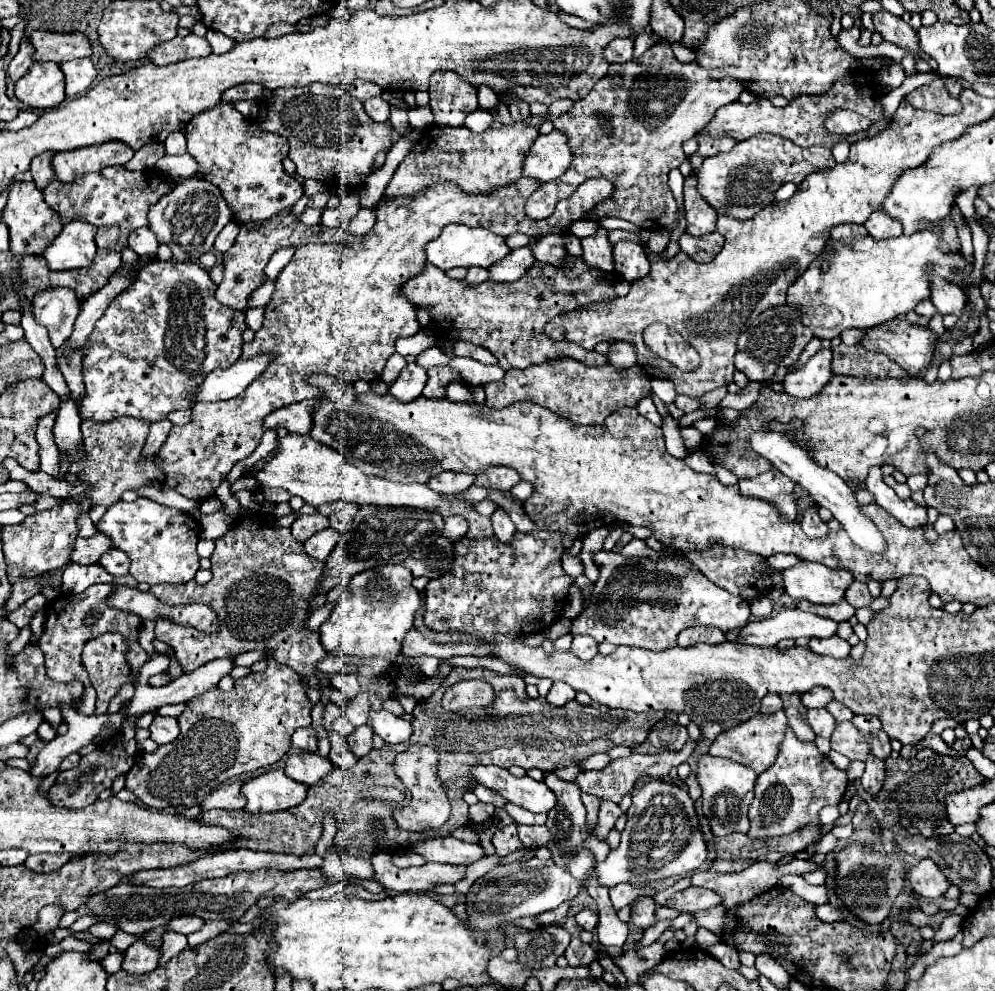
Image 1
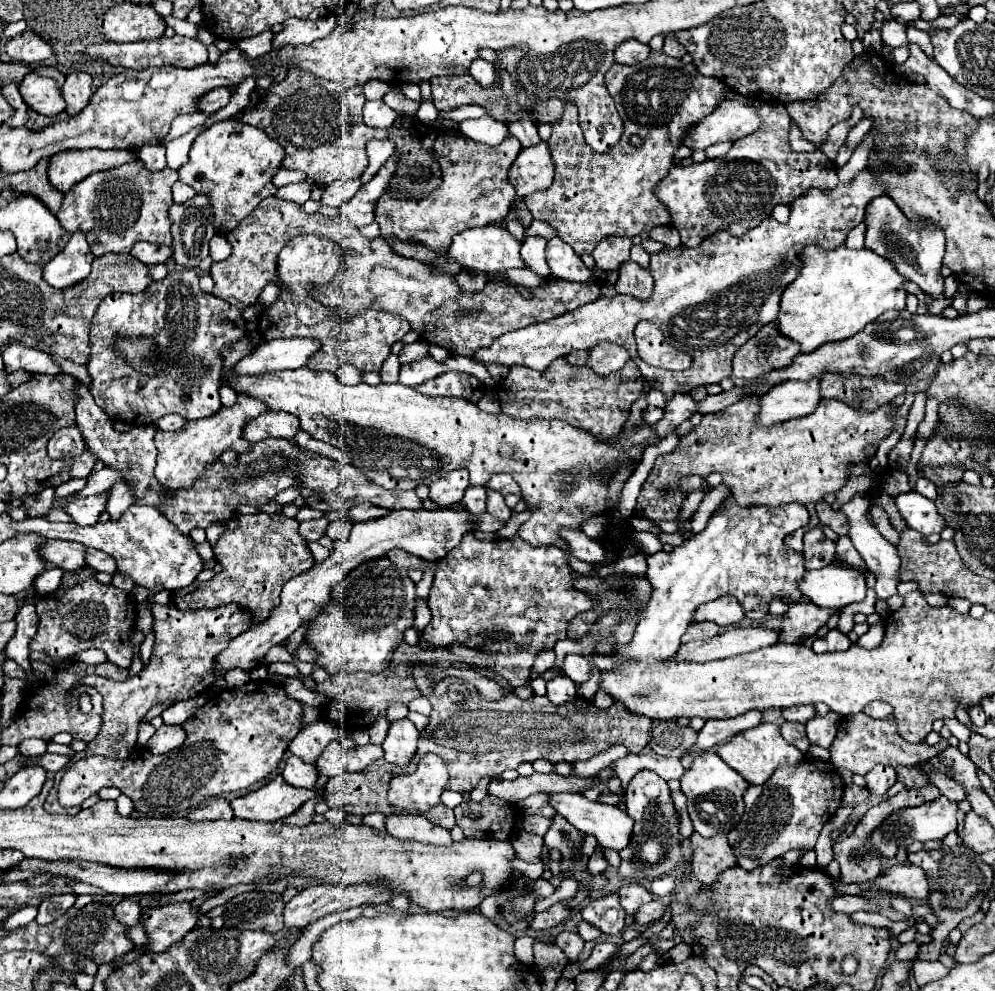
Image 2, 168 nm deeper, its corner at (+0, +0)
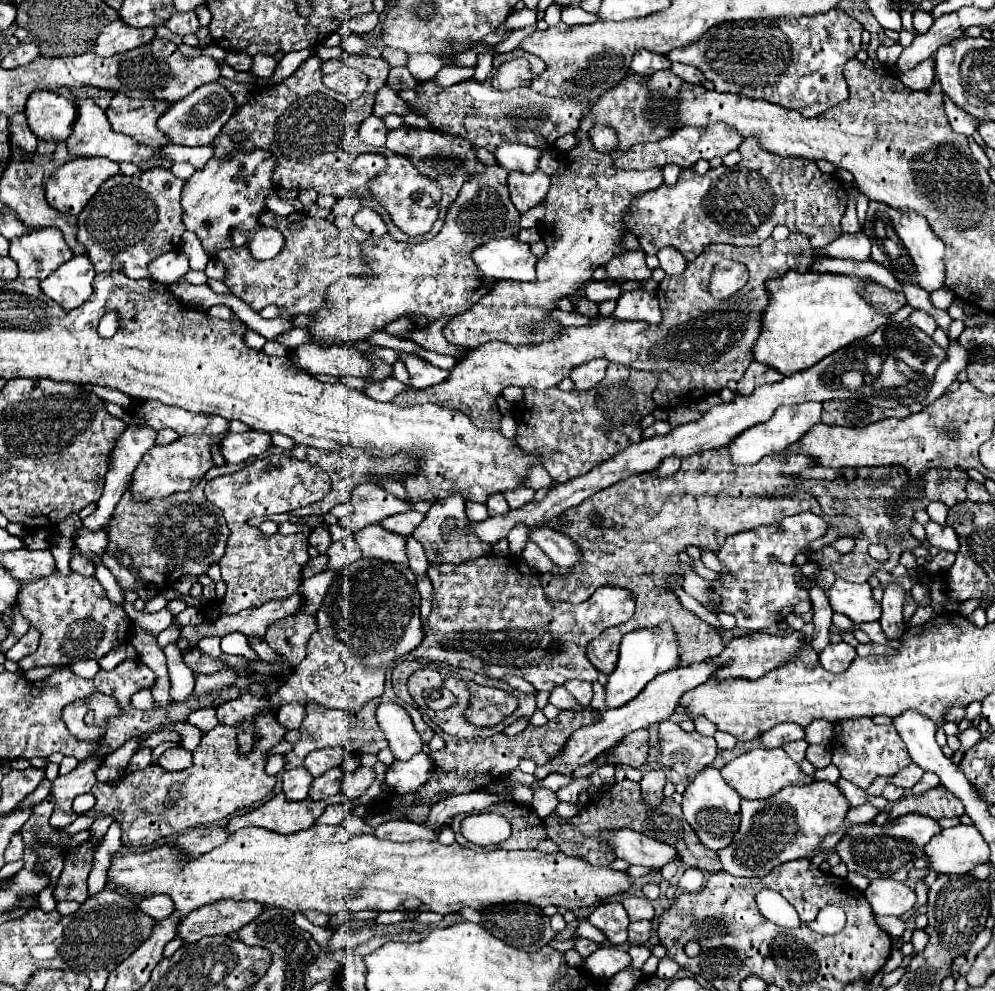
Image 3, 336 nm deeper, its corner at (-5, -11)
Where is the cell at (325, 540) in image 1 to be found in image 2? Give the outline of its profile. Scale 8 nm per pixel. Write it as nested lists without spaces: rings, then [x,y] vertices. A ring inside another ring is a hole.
[[[324,535],[324,537],[320,537],[318,541],[308,543],[308,547],[310,547],[312,555],[314,555],[314,561],[324,561],[324,559],[328,559],[328,555],[330,555],[330,551],[332,551],[332,539],[328,539],[328,537]]]

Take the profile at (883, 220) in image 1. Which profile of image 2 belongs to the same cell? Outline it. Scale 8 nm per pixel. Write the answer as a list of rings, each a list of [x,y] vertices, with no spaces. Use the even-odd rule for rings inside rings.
[[[880,195],[872,199],[872,203],[866,209],[864,223],[866,223],[866,247],[868,249],[896,263],[896,269],[906,279],[916,283],[934,301],[948,299],[944,295],[944,277],[940,273],[942,255],[944,255],[944,233],[936,225],[928,225],[924,221],[920,223],[910,221],[888,195]]]

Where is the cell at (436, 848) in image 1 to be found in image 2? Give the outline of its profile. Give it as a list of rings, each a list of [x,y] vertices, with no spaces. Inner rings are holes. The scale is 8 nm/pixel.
[[[388,815],[386,829],[392,837],[400,841],[418,841],[418,843],[442,845],[442,847],[452,845],[450,831],[430,823],[422,815]]]

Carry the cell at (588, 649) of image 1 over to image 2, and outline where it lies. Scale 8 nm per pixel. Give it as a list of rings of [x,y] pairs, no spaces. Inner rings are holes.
[[[568,653],[562,671],[566,677],[570,677],[574,683],[584,683],[592,677],[592,667],[590,667],[592,655],[578,655],[578,653]]]

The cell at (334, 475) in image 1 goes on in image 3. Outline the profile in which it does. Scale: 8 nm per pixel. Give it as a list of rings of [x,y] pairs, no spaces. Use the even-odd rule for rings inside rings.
[[[371,482],[353,488],[349,502],[353,506],[353,512],[341,518],[341,526],[351,532],[359,532],[369,524],[379,524],[383,518],[411,510],[409,502],[397,500],[387,490]]]

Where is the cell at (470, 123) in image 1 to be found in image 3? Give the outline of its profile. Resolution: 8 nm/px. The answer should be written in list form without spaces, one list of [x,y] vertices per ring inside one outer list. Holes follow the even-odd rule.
[[[501,142],[501,146],[495,150],[495,158],[505,170],[517,170],[523,174],[531,174],[533,170],[537,170],[541,156],[543,150],[519,142]]]

